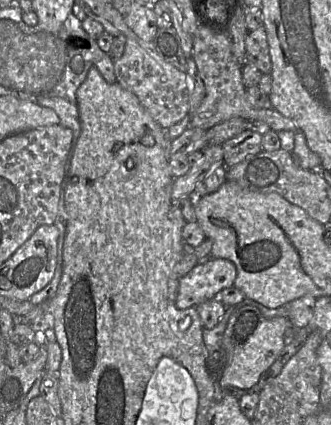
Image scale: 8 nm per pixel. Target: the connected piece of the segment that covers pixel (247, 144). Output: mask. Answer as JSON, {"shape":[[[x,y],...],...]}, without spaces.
{"shape":[[[246,129],[237,136],[222,144],[224,166],[232,167],[250,155],[262,151],[262,136],[260,133]]]}

